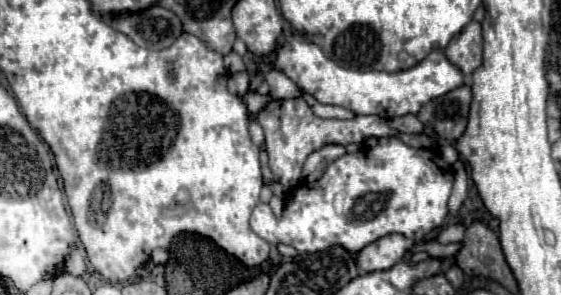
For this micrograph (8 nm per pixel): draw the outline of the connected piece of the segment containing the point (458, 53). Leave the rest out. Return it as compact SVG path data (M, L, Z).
M469 22L459 36L455 36L449 46L445 48L445 56L449 62L453 62L463 74L471 74L481 66L481 48L483 48L483 36L481 36L481 24Z

